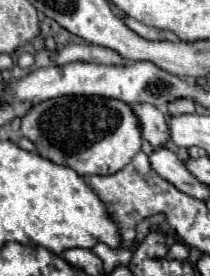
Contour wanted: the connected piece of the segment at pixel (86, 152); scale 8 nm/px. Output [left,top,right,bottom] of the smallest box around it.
[21,95,143,175]

